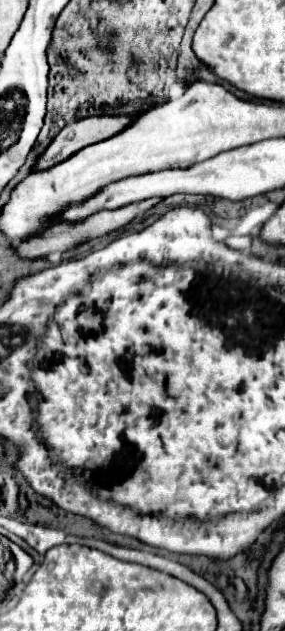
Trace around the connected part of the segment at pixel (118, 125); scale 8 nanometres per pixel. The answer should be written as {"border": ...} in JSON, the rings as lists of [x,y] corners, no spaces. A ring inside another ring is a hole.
{"border":[[[140,113],[132,115],[94,115],[84,117],[74,123],[68,123],[56,139],[50,143],[50,147],[44,151],[44,155],[38,157],[34,169],[50,169],[52,165],[64,161],[64,157],[70,157],[72,153],[84,149],[86,145],[110,139],[124,131],[132,121],[136,121]]]}

